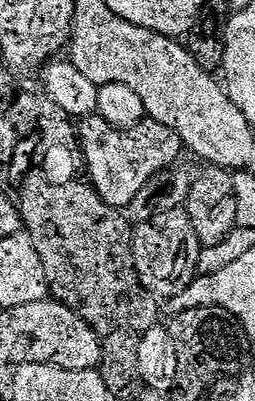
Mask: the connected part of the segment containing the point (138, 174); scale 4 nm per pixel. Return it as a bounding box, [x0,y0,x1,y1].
[79,113,183,203]

